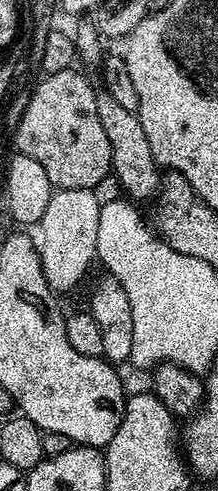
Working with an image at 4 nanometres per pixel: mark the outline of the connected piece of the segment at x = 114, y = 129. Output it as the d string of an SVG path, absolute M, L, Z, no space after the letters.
M104 92L96 93L96 112L100 115L100 125L108 136L108 144L112 148L113 177L118 177L122 185L121 193L135 203L149 203L160 189L160 167L158 161L152 156L152 148L148 144L148 136L144 136L144 128L140 124L137 113L123 108L112 96Z

